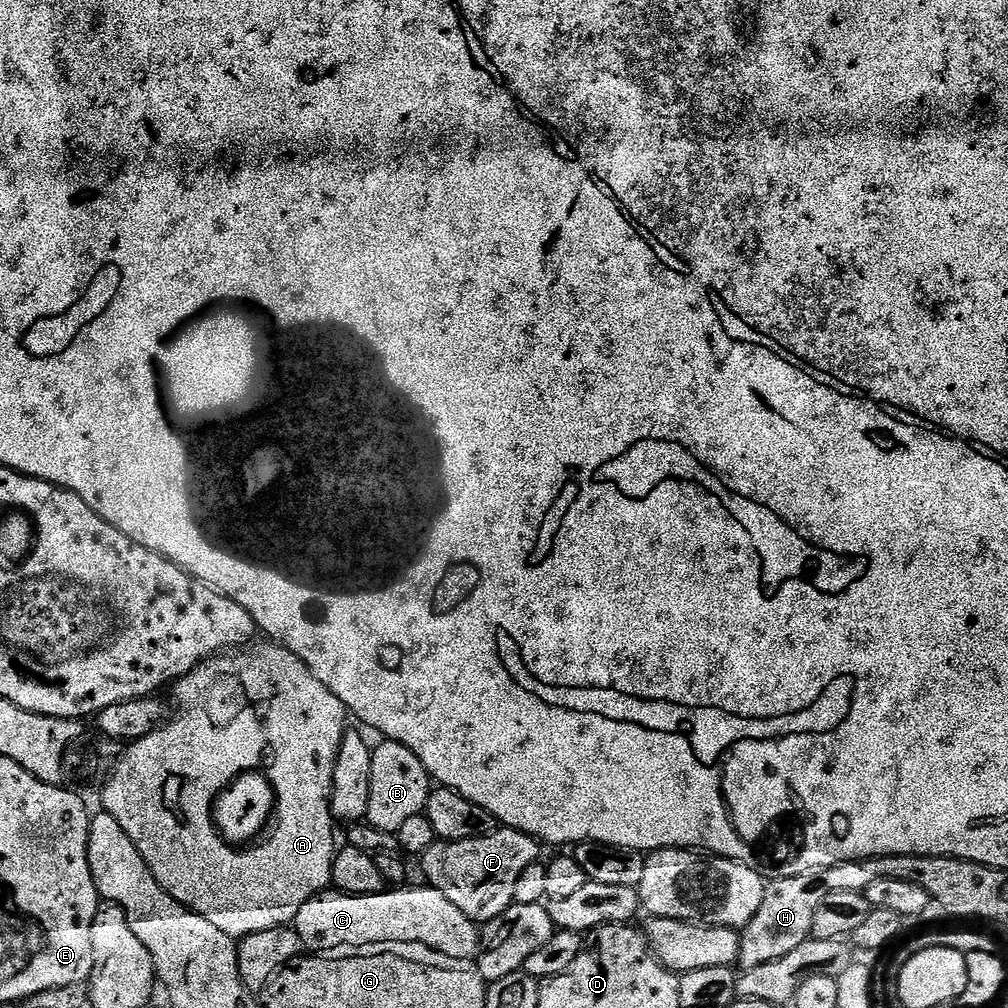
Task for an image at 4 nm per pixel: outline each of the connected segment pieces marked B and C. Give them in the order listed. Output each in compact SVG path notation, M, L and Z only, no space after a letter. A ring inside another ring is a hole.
M393 740L377 743L372 749L370 766L370 806L367 823L378 831L398 834L410 818L421 815L427 809L428 799L434 790L434 781L426 766L406 746Z
M400 886L395 890L385 890L374 894L373 896L347 896L344 892L335 890L325 890L317 894L314 898L310 898L310 902L306 902L306 906L302 906L302 910L298 910L294 927L298 938L304 943L304 949L310 954L319 954L327 960L342 960L344 958L366 958L367 956L401 956L404 960L412 960L416 964L427 964L433 958L432 952L436 956L441 956L441 961L447 962L452 966L468 966L468 964L477 959L480 954L480 942L482 939L481 929L478 927L477 921L469 918L466 914L462 914L462 910L458 910L458 906L454 906L454 902L450 902L450 898L446 898L446 894L442 894L437 888L421 886L421 888L412 888L413 886Z

